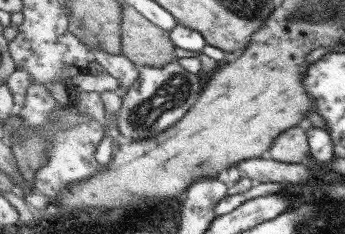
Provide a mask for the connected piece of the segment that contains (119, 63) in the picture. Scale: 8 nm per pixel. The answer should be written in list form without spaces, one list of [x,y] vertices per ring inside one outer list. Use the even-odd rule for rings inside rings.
[[[96,49],[93,52],[93,55],[95,60],[105,67],[107,73],[110,73],[113,77],[117,77],[121,80],[122,87],[119,90],[121,95],[127,94],[131,87],[136,85],[141,68],[125,55],[112,55],[104,49]]]

